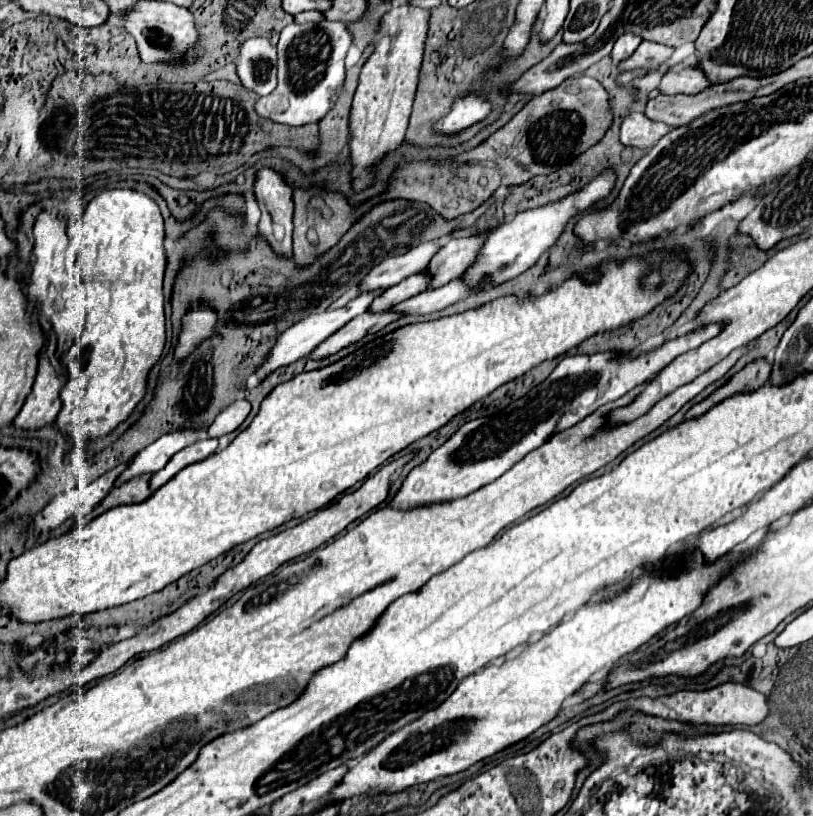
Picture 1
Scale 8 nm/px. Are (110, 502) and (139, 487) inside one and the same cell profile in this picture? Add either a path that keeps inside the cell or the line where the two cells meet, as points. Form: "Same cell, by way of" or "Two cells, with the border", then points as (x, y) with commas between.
Same cell, by way of (123, 492)

